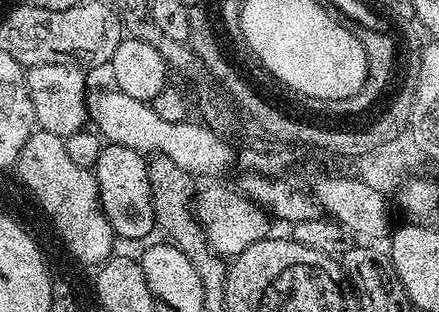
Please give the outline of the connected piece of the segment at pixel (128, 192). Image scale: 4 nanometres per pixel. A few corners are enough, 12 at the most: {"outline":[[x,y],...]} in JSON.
{"outline":[[106,144],[95,166],[114,234],[154,232],[147,161]]}

